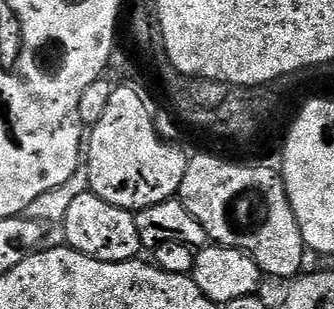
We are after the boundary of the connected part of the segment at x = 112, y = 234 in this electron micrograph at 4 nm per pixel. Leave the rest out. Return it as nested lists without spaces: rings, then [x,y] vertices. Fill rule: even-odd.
[[[92,191],[80,194],[80,198],[68,206],[66,219],[60,225],[66,231],[65,243],[80,254],[88,254],[88,258],[96,258],[100,262],[128,262],[137,260],[143,255],[140,230],[136,230],[135,213],[124,210],[120,206],[112,206],[112,202],[104,202]]]

